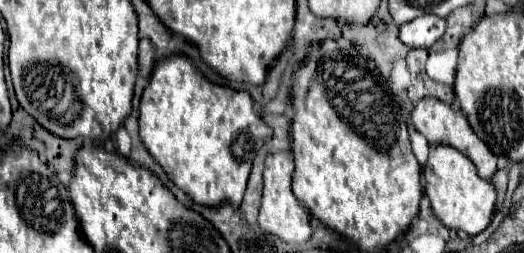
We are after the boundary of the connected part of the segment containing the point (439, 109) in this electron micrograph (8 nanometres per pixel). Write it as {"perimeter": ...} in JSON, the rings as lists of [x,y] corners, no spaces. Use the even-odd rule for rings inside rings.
{"perimeter":[[[425,97],[413,107],[411,121],[413,121],[415,129],[427,139],[429,145],[451,145],[457,151],[461,151],[463,155],[467,155],[473,161],[473,165],[477,169],[477,175],[481,175],[481,179],[491,179],[495,175],[495,171],[497,171],[497,157],[489,151],[489,147],[485,147],[485,143],[481,143],[481,139],[471,129],[467,117],[461,111],[455,111],[451,105],[447,105],[441,99]]]}

